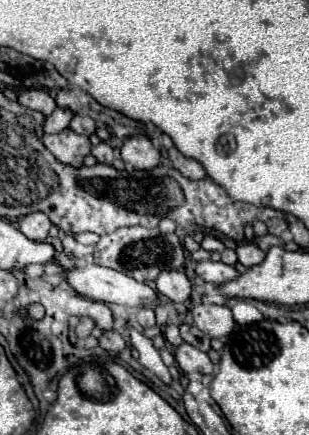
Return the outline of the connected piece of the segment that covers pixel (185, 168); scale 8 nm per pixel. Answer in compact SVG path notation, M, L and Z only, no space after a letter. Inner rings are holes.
M175 146L167 150L167 156L169 156L171 164L173 164L173 166L183 174L183 176L193 178L193 180L205 178L205 174L207 174L207 172L205 172L203 164L201 164L201 162L197 162L195 158L187 158L187 156L183 156Z

